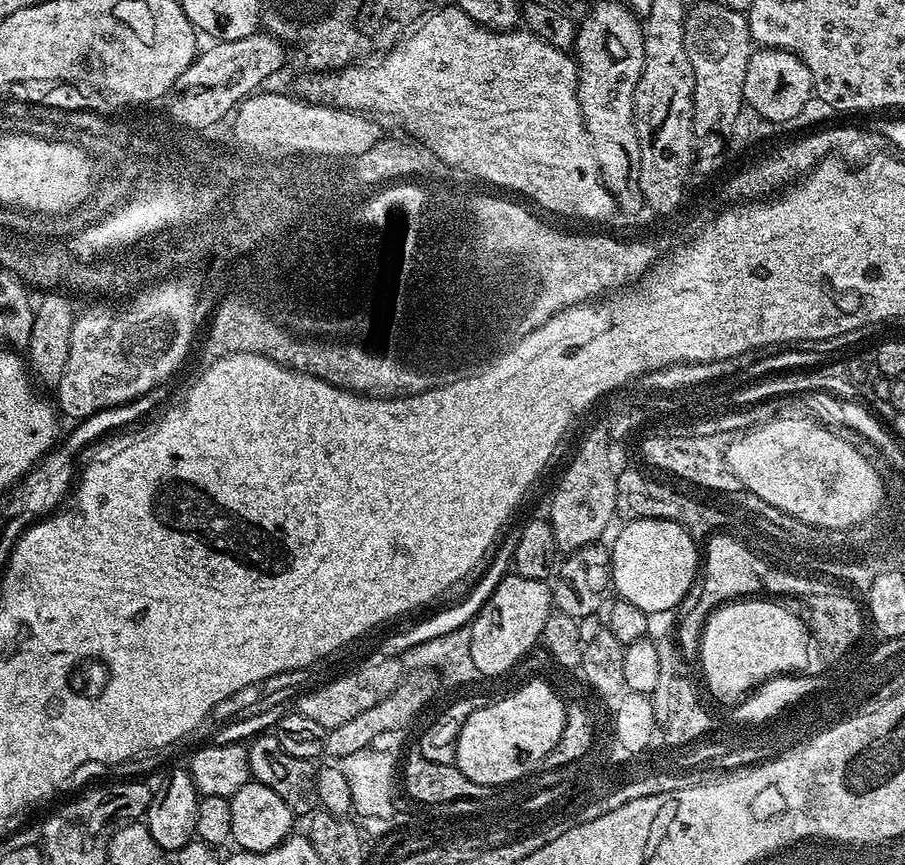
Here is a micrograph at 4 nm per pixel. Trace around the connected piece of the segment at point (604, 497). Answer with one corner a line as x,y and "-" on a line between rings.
588,440
576,452
576,457
568,464
556,493
552,496
552,505
546,513
556,535
556,546
561,553
577,552
588,544
595,544
600,535
614,520
616,513
616,477
617,469
612,469
612,460
608,457
608,448
604,444
595,444

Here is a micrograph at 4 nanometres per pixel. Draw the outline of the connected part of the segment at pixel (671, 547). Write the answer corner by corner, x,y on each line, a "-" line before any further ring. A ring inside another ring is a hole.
629,520
624,529
616,536
616,541
610,544
612,553
612,586
619,599
630,602
630,606
638,606
638,610
655,614
668,612
676,608
684,600
684,595
693,588
698,580
697,541
681,524
670,520

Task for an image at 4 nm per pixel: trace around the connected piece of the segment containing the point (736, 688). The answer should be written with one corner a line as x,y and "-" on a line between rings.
756,602
725,603
712,613
702,633
704,680
712,684
713,698
723,700
726,706
744,700
772,677
819,669
816,667
822,659
809,625
800,621
790,609
784,609
780,605
783,603
752,603

